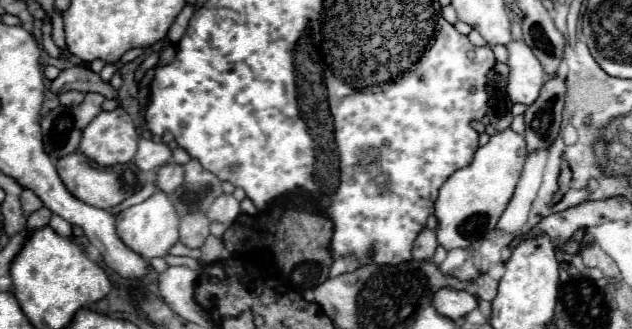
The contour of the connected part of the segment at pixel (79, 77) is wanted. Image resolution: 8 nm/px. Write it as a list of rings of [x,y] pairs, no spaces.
[[[73,66],[63,70],[53,82],[51,82],[51,92],[53,94],[63,94],[69,90],[79,90],[83,94],[87,92],[99,92],[105,98],[117,98],[117,90],[111,84],[105,84],[99,74],[95,74],[91,68],[85,66]]]

